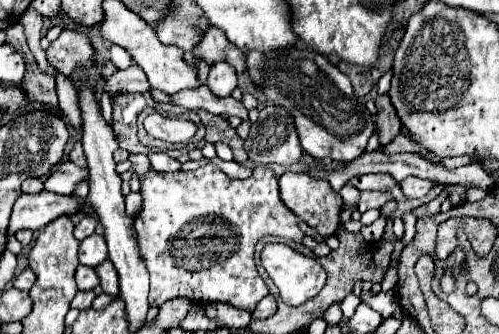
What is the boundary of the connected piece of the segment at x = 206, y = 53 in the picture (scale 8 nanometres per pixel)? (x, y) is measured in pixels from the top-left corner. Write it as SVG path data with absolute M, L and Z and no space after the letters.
M209 28L195 52L199 54L199 60L205 60L207 64L229 62L237 70L237 74L243 74L247 70L245 52L241 52L237 46L231 46L231 42L227 42L227 38L223 36L223 30L219 28Z

